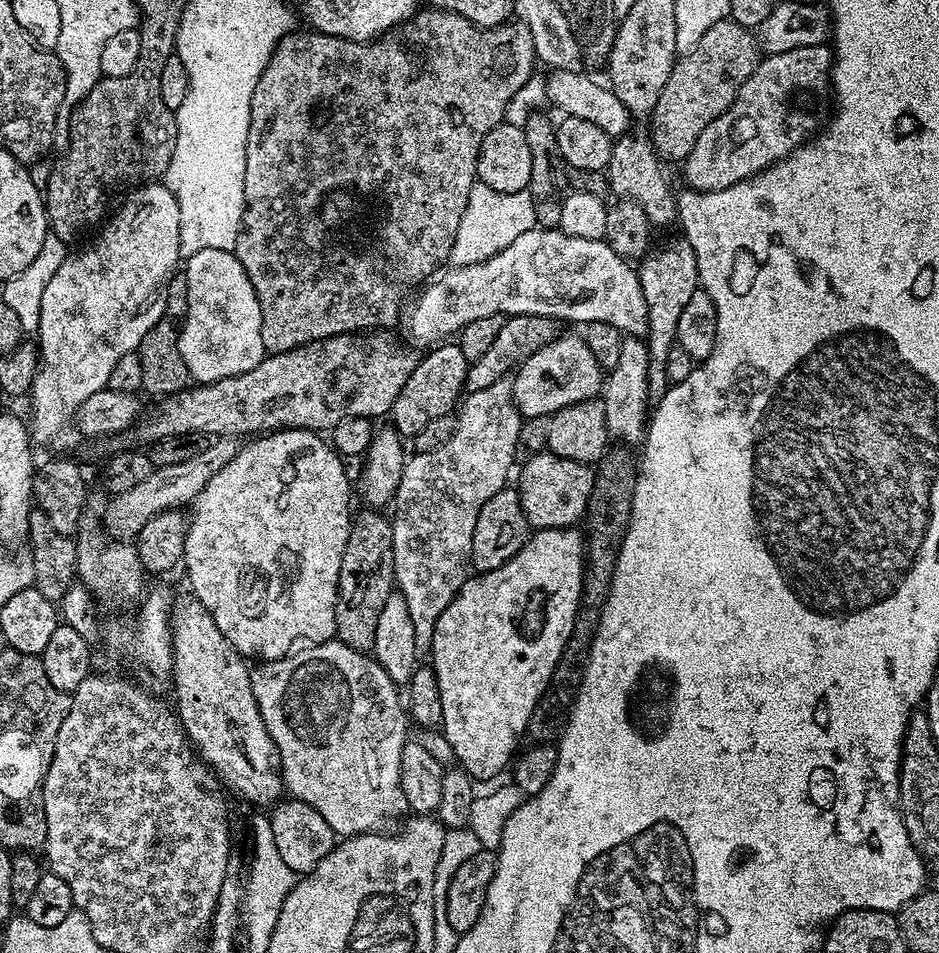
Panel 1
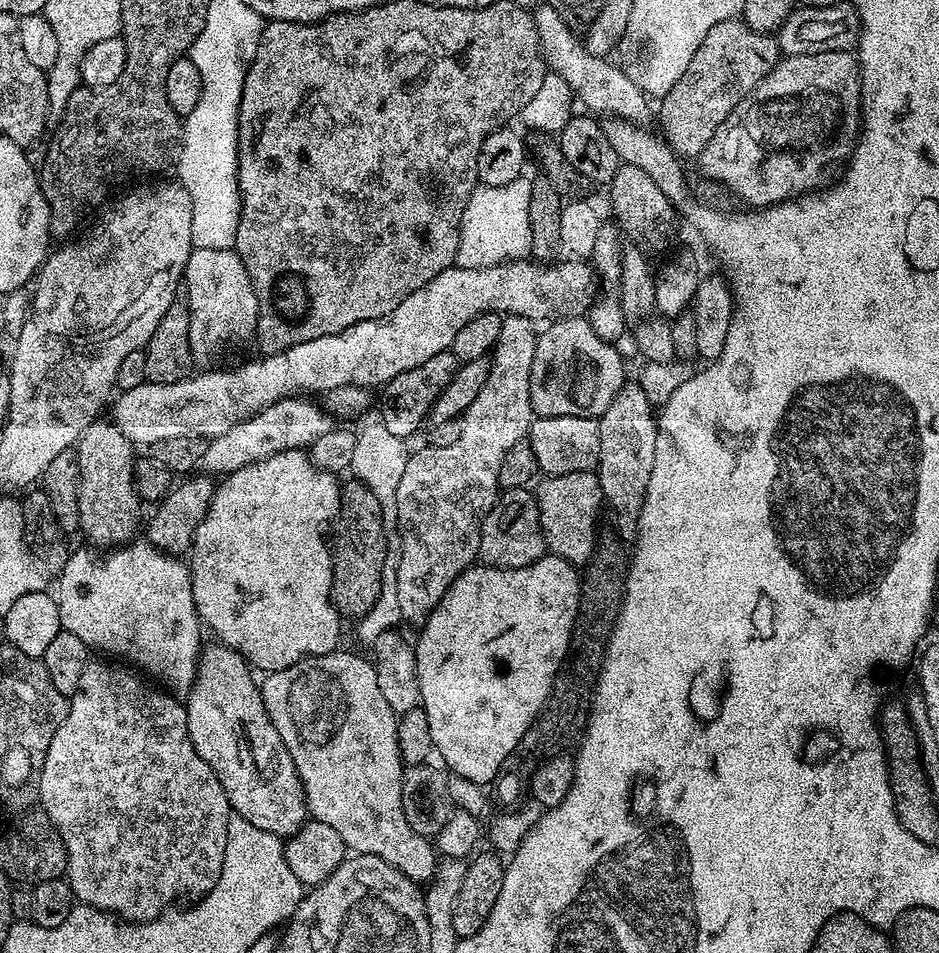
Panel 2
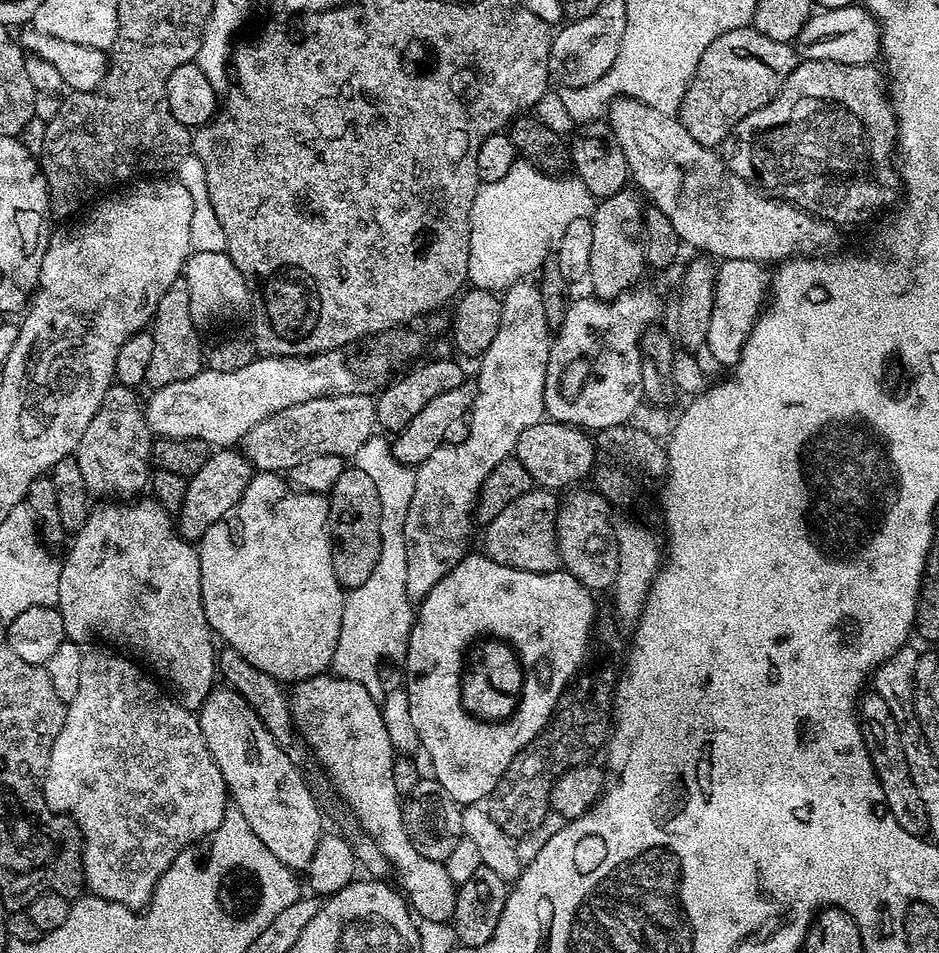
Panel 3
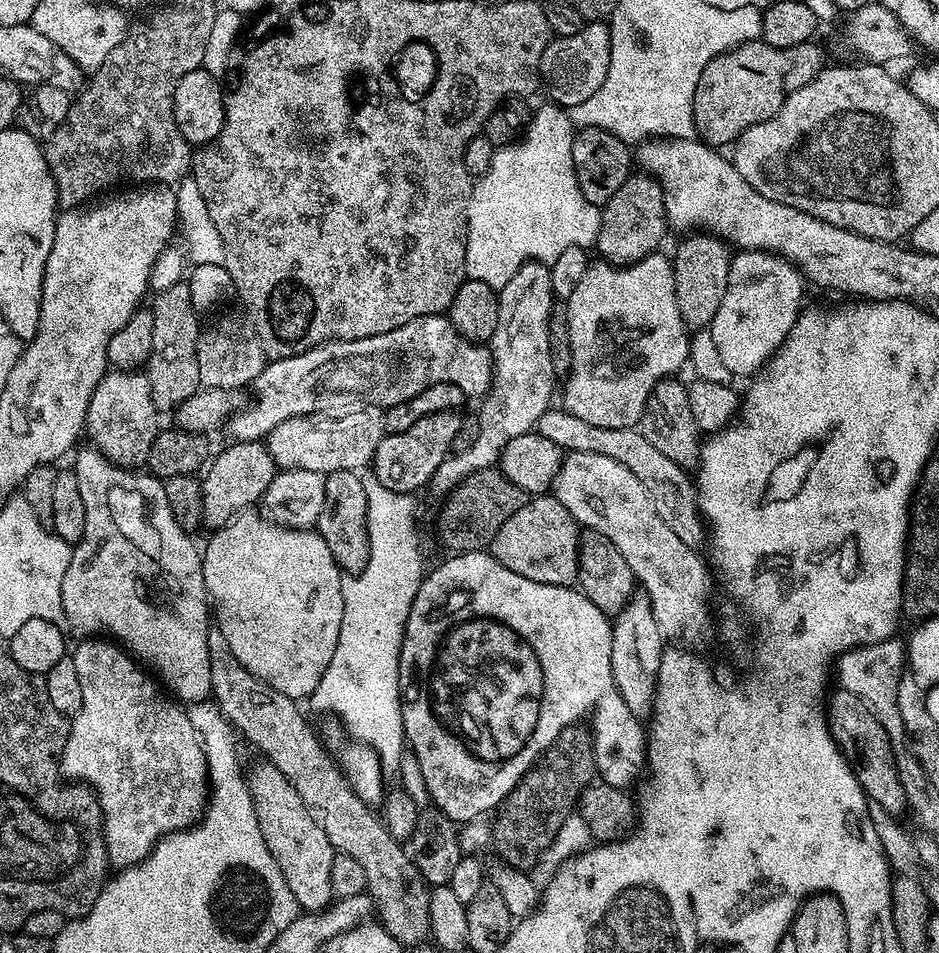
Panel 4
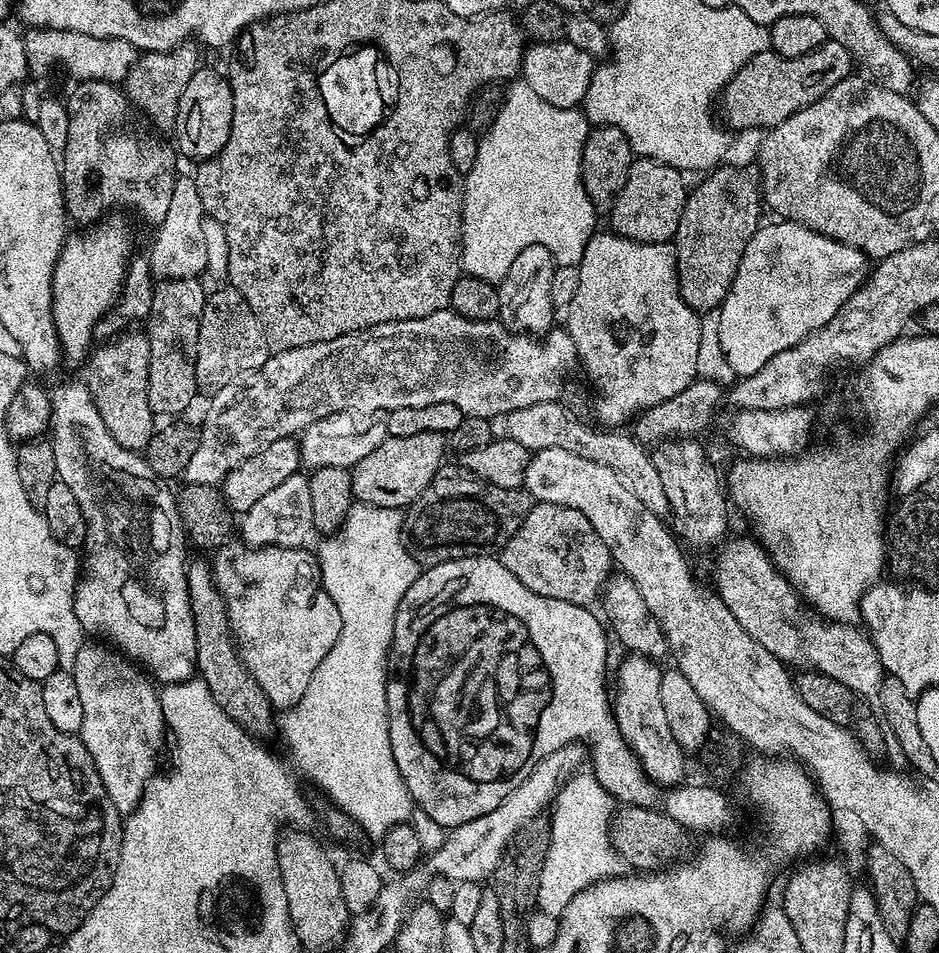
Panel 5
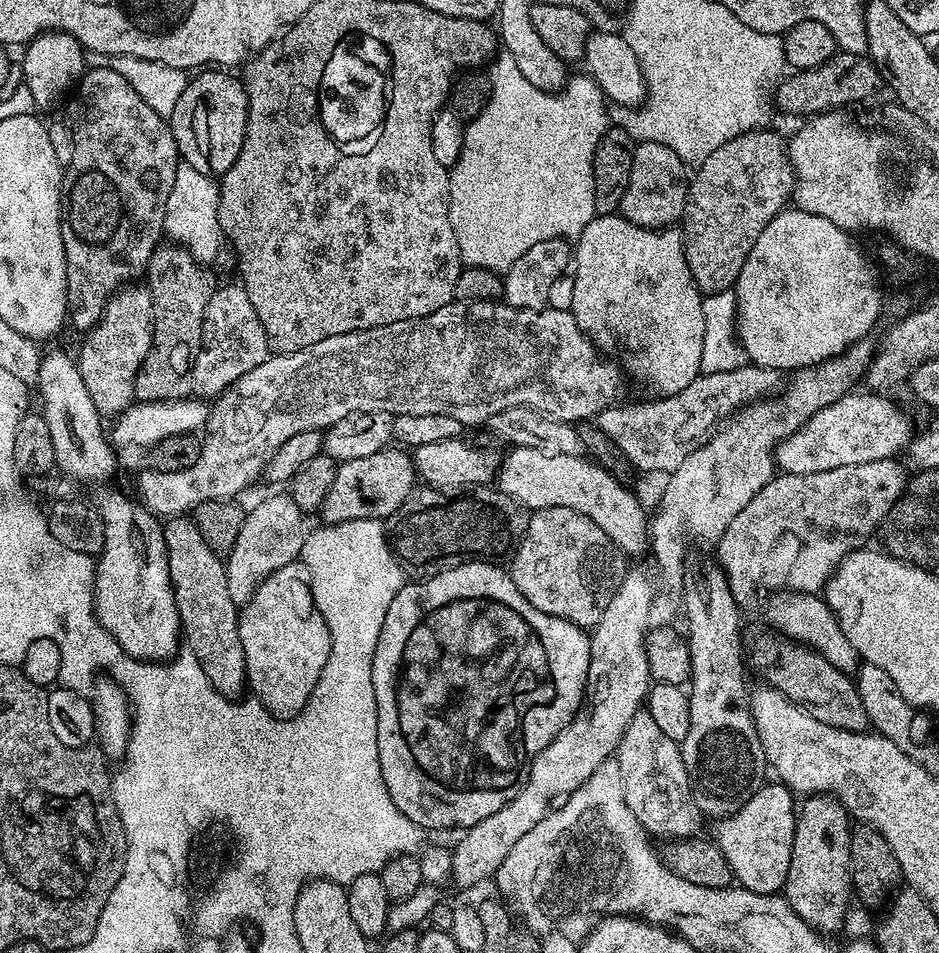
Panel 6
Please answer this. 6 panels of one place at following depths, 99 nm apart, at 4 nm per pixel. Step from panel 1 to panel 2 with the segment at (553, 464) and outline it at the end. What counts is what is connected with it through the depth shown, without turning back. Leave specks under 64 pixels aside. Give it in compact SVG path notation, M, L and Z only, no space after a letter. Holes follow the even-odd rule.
M575 472L561 476L544 476L535 485L534 495L540 515L540 534L547 551L551 555L562 557L573 566L587 564L598 543L596 515L600 512L600 504L602 506L605 503L597 473Z

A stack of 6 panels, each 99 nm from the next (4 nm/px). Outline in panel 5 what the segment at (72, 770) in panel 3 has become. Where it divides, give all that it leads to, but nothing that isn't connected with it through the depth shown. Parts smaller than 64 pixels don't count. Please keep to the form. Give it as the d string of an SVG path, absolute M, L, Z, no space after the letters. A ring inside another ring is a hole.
M86 642L82 650L78 650L78 658L74 658L70 671L74 682L78 682L78 694L82 698L84 717L78 733L80 741L90 750L90 758L94 758L94 766L106 786L106 794L110 794L110 802L114 802L121 814L130 814L140 805L148 781L157 775L156 759L164 744L164 734L166 738L157 685L127 656L100 642Z

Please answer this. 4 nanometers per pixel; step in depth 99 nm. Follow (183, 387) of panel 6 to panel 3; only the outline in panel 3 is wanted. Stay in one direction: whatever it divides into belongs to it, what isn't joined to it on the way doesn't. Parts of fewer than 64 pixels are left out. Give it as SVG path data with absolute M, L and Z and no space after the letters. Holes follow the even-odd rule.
M183 278L175 280L162 294L162 302L158 302L156 315L152 318L150 331L154 338L154 351L150 357L150 367L146 369L146 384L155 390L162 386L170 386L170 382L182 382L202 370L202 348L200 352L200 336L198 325L190 318L190 290Z

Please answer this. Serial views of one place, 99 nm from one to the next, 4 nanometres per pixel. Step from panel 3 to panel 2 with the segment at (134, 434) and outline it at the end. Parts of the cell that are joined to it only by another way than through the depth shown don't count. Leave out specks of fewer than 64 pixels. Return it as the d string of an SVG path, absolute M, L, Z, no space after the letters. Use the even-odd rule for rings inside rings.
M97 418L97 420L95 420L95 422L89 426L82 435L80 435L80 439L74 448L76 457L78 458L78 470L80 471L80 481L78 482L78 514L80 515L79 531L81 533L85 532L85 534L96 544L116 544L112 546L120 546L123 545L120 544L123 540L128 540L135 534L136 527L138 527L139 524L141 527L142 516L140 520L140 507L142 507L142 501L140 495L136 492L136 480L132 476L132 466L134 463L134 455L132 456L132 451L134 451L134 445L131 440L125 438L122 434L122 430L118 430L114 422L109 422L107 419L105 420L106 421L104 421L104 418Z

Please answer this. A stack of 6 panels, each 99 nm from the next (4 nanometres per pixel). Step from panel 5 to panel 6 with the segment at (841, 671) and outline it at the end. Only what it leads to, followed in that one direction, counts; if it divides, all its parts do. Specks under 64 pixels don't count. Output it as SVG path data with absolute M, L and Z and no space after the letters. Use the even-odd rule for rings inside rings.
M788 590L783 594L773 596L776 597L768 604L767 623L771 627L783 636L797 640L799 644L805 644L813 652L822 654L826 658L826 662L830 662L830 666L838 666L838 670L849 674L857 671L862 658L854 650L854 646L850 646L850 638L846 638L846 634L842 634L836 616L819 595Z

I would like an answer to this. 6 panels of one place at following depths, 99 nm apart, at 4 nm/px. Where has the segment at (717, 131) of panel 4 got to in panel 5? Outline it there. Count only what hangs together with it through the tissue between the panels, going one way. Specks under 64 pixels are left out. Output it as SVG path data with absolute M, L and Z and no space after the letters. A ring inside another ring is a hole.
M825 40L818 50L804 54L802 58L782 58L777 52L769 50L750 58L750 62L746 62L746 66L730 78L718 97L718 108L724 111L722 120L729 129L776 128L798 110L830 94L834 86L853 72L854 57L837 40Z

